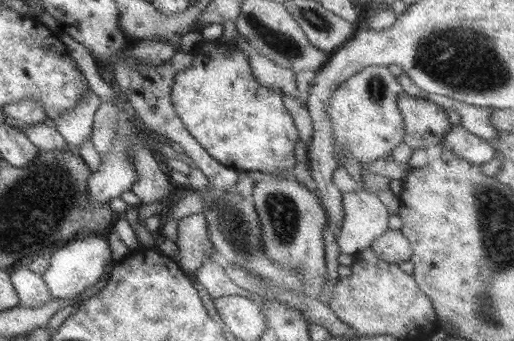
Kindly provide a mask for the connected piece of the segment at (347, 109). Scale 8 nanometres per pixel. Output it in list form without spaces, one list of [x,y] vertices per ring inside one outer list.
[[[385,65],[368,66],[354,77],[340,82],[327,109],[336,140],[334,147],[339,166],[341,150],[350,152],[361,163],[373,162],[387,158],[391,151],[403,142],[403,117],[396,105],[398,94],[401,92],[403,90],[398,78],[394,77]]]

